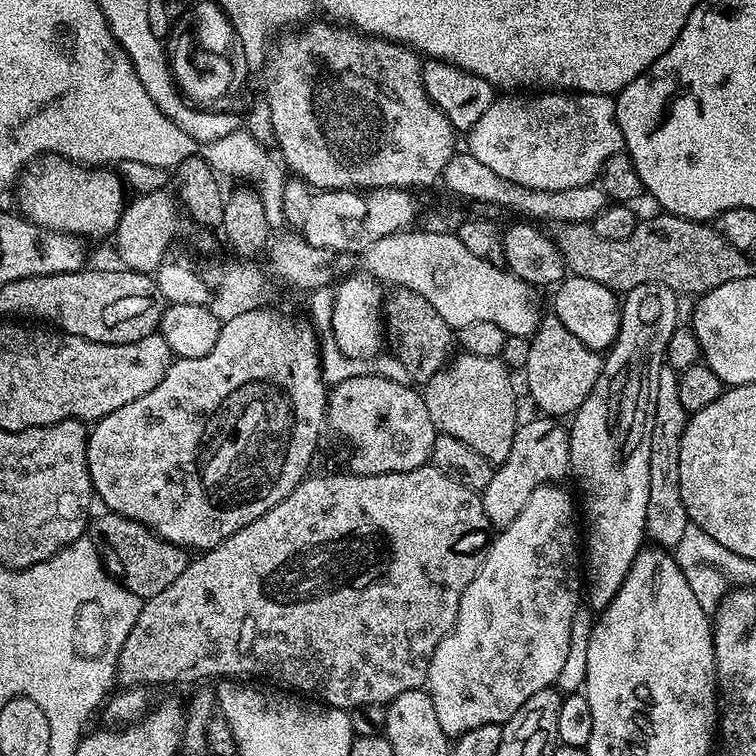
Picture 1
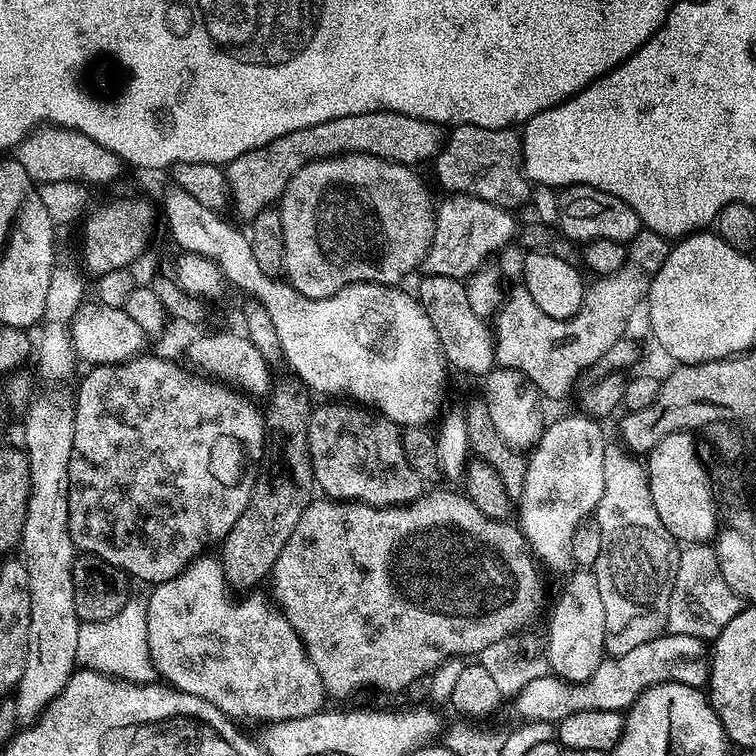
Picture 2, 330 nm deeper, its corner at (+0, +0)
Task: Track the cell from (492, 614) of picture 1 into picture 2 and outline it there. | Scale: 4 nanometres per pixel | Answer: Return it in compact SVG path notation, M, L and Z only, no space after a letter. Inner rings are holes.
M588 414L582 416L564 416L556 420L548 429L539 433L539 439L527 457L528 469L523 494L518 501L518 527L528 539L537 561L541 565L553 568L556 572L567 573L573 567L572 547L576 544L576 527L584 519L595 513L598 502L604 493L604 432L600 429L601 421Z

